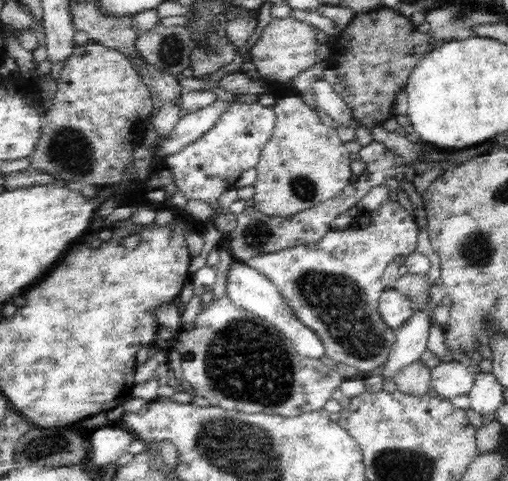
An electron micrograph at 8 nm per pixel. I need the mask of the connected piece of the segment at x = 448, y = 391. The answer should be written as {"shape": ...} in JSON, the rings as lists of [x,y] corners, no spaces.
{"shape":[[[441,361],[431,370],[430,384],[440,397],[452,399],[469,394],[474,386],[475,374],[459,361]]]}

